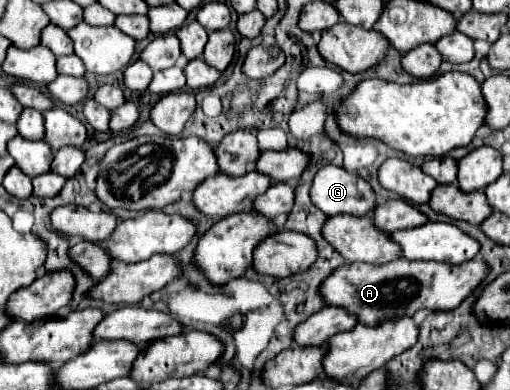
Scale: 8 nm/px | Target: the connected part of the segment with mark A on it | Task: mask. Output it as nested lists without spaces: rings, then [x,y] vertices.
[[[402,257],[386,265],[348,263],[338,267],[326,283],[322,283],[320,293],[328,305],[344,307],[358,315],[358,321],[364,325],[378,325],[384,319],[414,315],[418,309],[454,309],[488,277],[488,271],[490,267],[482,257],[454,267],[450,267],[450,263],[410,263]]]

